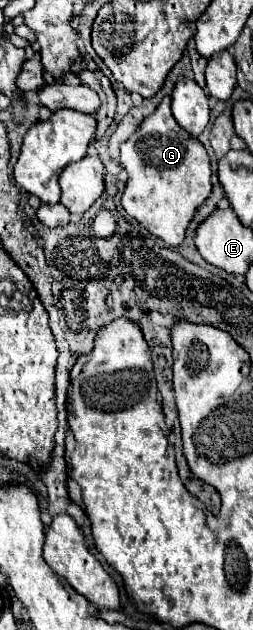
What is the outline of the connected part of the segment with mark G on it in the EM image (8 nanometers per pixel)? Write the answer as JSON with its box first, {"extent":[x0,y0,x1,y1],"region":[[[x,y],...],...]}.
{"extent":[121,97,213,247],"region":[[[165,97],[155,113],[121,145],[121,167],[129,173],[121,199],[127,215],[141,223],[151,235],[163,239],[167,247],[181,245],[187,225],[211,195],[213,185],[209,155],[199,139],[175,123],[169,97]]]}

